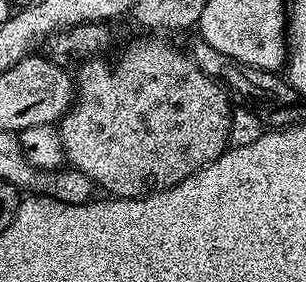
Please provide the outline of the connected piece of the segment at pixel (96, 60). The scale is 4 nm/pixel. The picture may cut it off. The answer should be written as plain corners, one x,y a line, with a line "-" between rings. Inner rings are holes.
150,37
147,43
138,43
130,47
118,63
113,63
110,57
90,57
81,64
76,71
76,98
66,116
57,124
56,130
62,142
62,153
65,162
73,170
84,173
89,177
95,188
103,187
107,196
115,199
142,199
145,195
155,195
158,191
167,191
169,187
175,187
180,181
184,181
192,173
196,173
201,167
207,167
212,161
221,157
230,143
230,120
232,118
232,100
227,88
216,78
210,78
197,67
190,55
185,50
177,51
170,43
161,43
161,38

